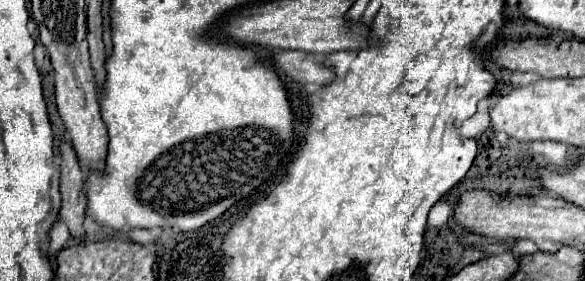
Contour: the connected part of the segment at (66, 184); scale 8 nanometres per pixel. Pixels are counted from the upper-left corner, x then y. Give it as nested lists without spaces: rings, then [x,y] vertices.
[[[69,142],[61,144],[61,198],[63,206],[59,212],[59,220],[67,224],[71,238],[83,240],[83,220],[85,220],[85,208],[87,208],[87,196],[85,192],[85,174],[79,166],[77,154],[71,148]]]

